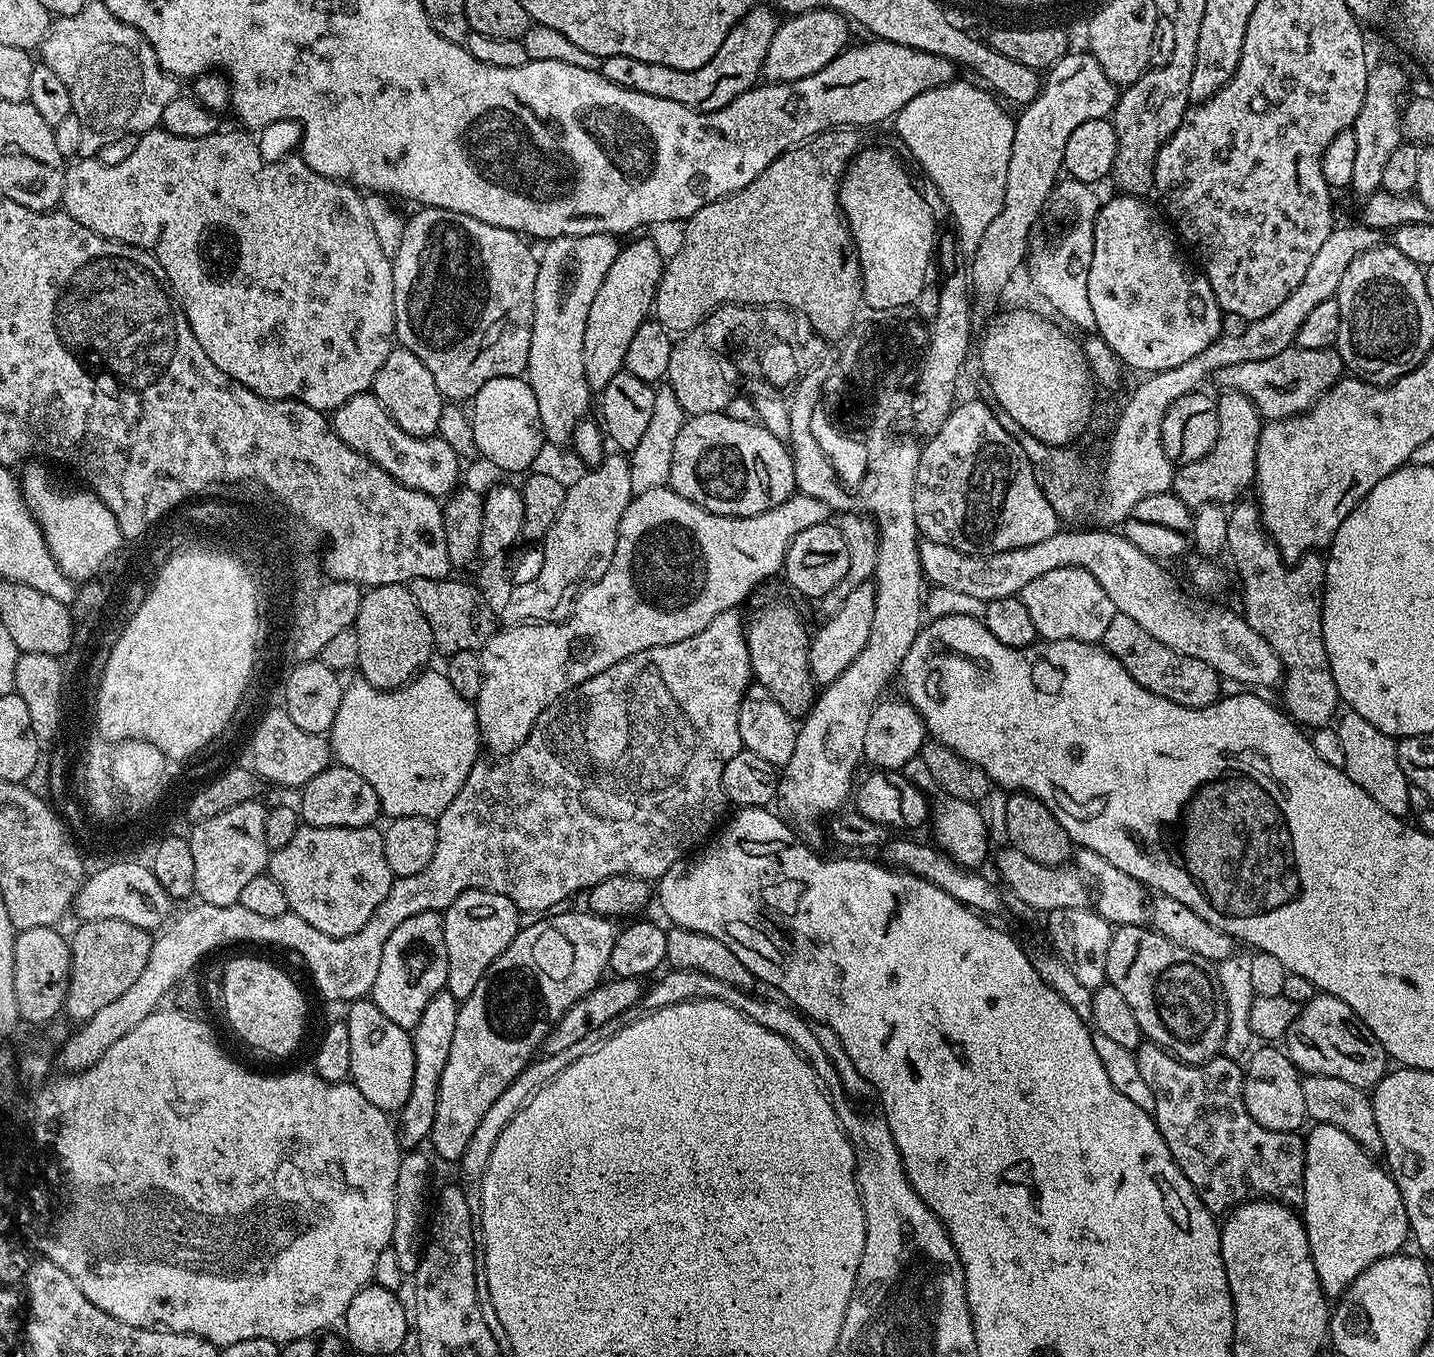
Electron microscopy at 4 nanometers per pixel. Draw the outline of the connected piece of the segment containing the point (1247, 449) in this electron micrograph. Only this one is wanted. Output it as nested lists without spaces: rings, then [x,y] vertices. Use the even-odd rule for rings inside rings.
[[[1227,390],[1215,397],[1218,410],[1218,438],[1216,444],[1198,462],[1181,464],[1175,469],[1171,491],[1189,508],[1195,510],[1203,504],[1231,505],[1253,487],[1256,479],[1256,455],[1262,427],[1260,411],[1246,398]]]

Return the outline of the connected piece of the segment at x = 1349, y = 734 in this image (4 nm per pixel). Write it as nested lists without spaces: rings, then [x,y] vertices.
[[[1348,710],[1345,713],[1334,724],[1346,757],[1344,773],[1350,778],[1350,782],[1354,782],[1354,786],[1362,786],[1362,790],[1366,790],[1366,794],[1370,794],[1370,798],[1374,798],[1374,802],[1382,806],[1382,810],[1401,818],[1407,817],[1410,812],[1407,800],[1409,783],[1406,774],[1402,774],[1402,766],[1398,766],[1397,741],[1382,734],[1378,726],[1370,726],[1370,722],[1366,722],[1366,718],[1362,718],[1357,712]]]

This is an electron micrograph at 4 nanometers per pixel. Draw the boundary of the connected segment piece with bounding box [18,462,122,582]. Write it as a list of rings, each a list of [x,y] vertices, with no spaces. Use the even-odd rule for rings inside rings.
[[[28,462],[23,465],[24,473],[19,473],[20,490],[24,493],[24,500],[33,516],[40,523],[46,546],[60,570],[67,574],[73,582],[85,582],[92,579],[120,552],[122,539],[120,527],[110,514],[110,510],[90,490],[84,492],[63,492],[52,485],[45,465],[40,462]]]

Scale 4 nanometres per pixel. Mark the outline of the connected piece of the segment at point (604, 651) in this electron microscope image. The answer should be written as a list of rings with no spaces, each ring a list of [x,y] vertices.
[[[670,486],[639,493],[628,503],[626,510],[622,514],[622,522],[618,526],[618,542],[614,550],[612,564],[606,570],[606,574],[602,574],[602,578],[598,578],[594,583],[581,590],[580,596],[576,599],[576,605],[573,606],[567,620],[504,626],[497,630],[485,642],[483,648],[480,649],[478,655],[480,657],[480,665],[482,666],[482,690],[474,701],[474,707],[483,747],[487,751],[489,748],[490,751],[496,752],[492,754],[495,754],[497,757],[503,758],[508,756],[518,746],[522,746],[522,742],[526,742],[526,738],[532,733],[532,728],[538,722],[538,718],[551,704],[555,704],[566,693],[573,692],[582,682],[594,678],[594,674],[602,674],[602,670],[610,670],[610,666],[614,666],[642,650],[650,650],[654,646],[666,646],[674,642],[682,642],[682,638],[690,638],[694,634],[706,630],[706,626],[710,626],[710,622],[714,622],[714,618],[718,618],[718,614],[733,611],[737,606],[740,606],[736,604],[742,603],[763,580],[770,579],[775,572],[777,575],[783,569],[784,556],[788,552],[788,545],[792,543],[792,540],[798,533],[810,526],[818,526],[825,523],[829,516],[830,509],[822,502],[818,502],[818,498],[810,498],[809,496],[801,496],[799,494],[793,494],[789,496],[786,502],[782,502],[770,510],[759,512],[753,516],[719,516],[713,512],[708,512],[702,506],[698,506],[693,500],[682,498],[682,494],[678,494]]]

